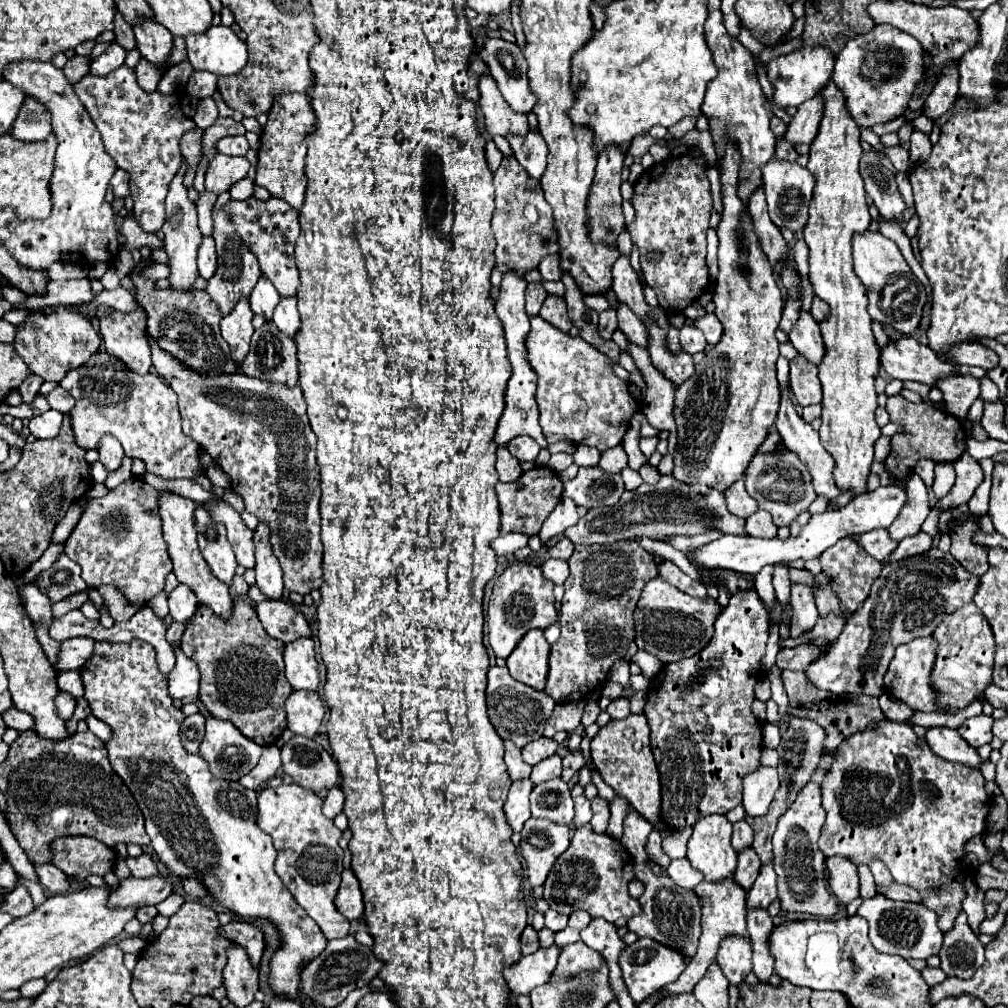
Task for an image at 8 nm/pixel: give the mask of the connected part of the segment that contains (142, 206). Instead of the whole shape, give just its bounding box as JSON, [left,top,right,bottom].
[77,65,195,233]

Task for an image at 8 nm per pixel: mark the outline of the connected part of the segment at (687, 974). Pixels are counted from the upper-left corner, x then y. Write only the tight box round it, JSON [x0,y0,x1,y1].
[659,877,747,999]

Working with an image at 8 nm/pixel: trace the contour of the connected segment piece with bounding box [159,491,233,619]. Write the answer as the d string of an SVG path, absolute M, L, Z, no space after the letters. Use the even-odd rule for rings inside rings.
M161 491L161 499L159 499L159 509L161 509L161 519L163 519L163 537L167 541L169 547L169 555L173 561L173 573L177 575L179 583L185 583L193 589L193 593L197 595L201 605L207 605L209 609L213 609L215 615L219 617L231 617L233 611L233 599L229 595L229 587L225 583L221 583L213 571L209 569L207 561L203 559L199 547L197 547L197 533L195 533L195 517L193 517L193 509L195 503L191 499L179 497L175 493L167 493Z

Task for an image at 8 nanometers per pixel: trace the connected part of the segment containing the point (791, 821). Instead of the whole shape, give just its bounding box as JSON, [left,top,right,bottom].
[773,781,839,917]

